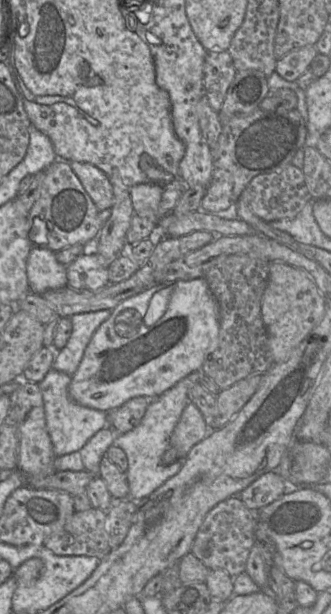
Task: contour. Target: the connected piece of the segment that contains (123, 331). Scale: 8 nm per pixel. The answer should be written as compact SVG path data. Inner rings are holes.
M197 278L187 281L178 280L174 282L153 285L141 293L129 297L119 303L111 311L109 318L98 327L84 351L83 358L77 371L71 377L71 383L68 388L69 395L75 402L80 405L106 413L118 408L129 399L138 396L143 396L148 399L155 398L174 386L178 381L188 376L189 374L193 372L201 372L201 367L206 357L212 351L214 345L217 342L219 330L220 324L218 306L204 278Z

